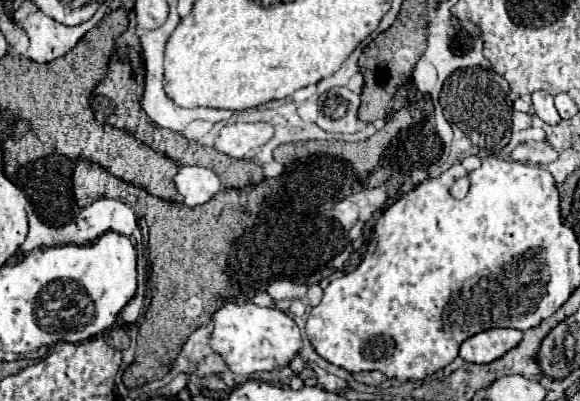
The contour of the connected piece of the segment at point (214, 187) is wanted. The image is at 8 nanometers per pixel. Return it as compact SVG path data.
M181 167L175 175L175 185L189 207L203 205L221 191L219 177L207 167Z

